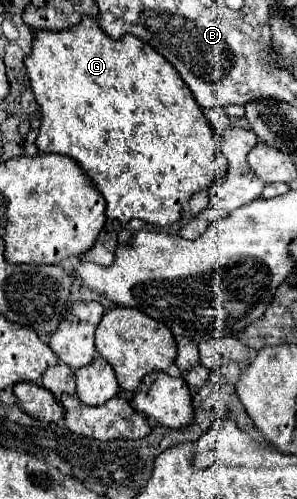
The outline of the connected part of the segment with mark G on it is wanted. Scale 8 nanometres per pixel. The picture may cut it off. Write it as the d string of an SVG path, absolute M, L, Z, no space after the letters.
M83 17L77 25L63 29L63 31L47 31L47 29L35 31L33 43L31 43L31 53L29 53L29 57L25 57L23 63L27 69L27 77L31 81L31 91L35 95L35 101L39 103L39 111L41 111L41 127L39 127L39 137L35 141L35 145L43 153L63 153L63 155L69 155L71 159L75 159L83 167L83 171L93 179L95 187L101 191L101 195L107 203L109 219L117 219L125 225L133 217L137 217L141 221L153 223L153 225L169 227L179 219L183 205L189 201L189 197L195 191L209 189L209 185L213 185L213 181L217 181L221 175L225 175L227 161L225 161L225 155L221 153L217 135L213 133L209 121L201 113L201 107L193 101L189 87L181 81L181 77L177 77L173 65L169 65L169 61L165 61L165 57L161 57L151 45L147 45L139 37L125 35L115 41L109 35L105 35L105 31L99 27L95 17Z

